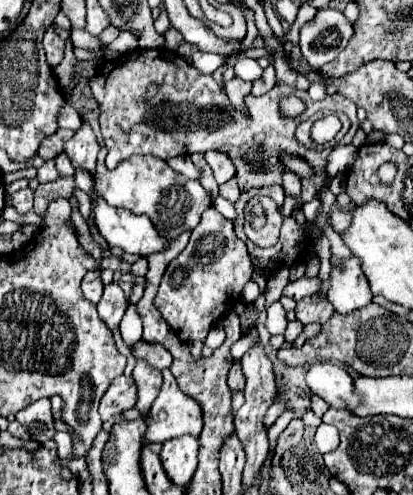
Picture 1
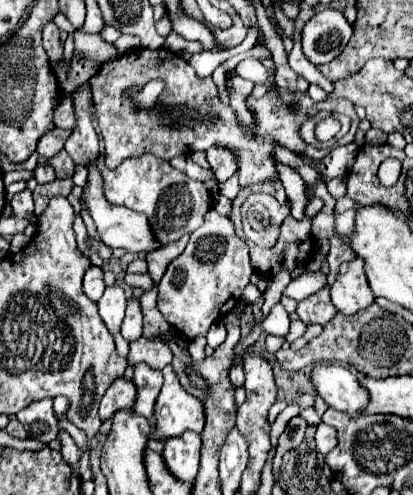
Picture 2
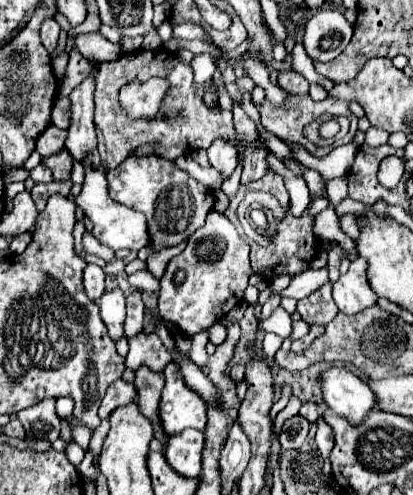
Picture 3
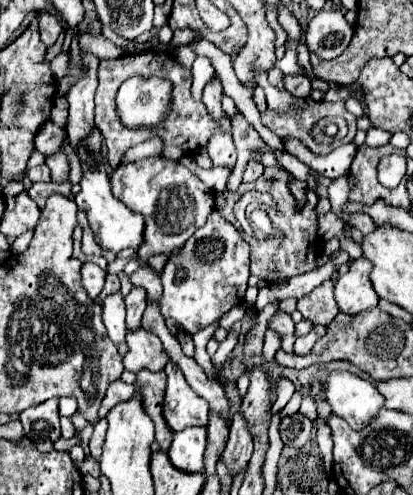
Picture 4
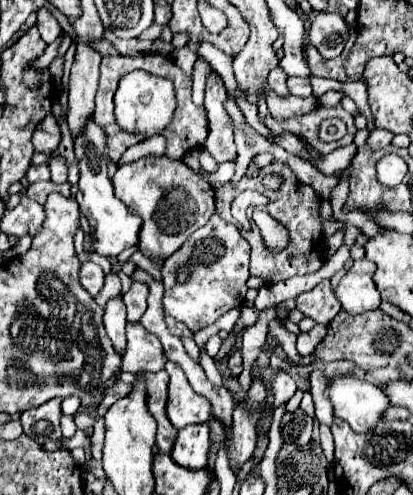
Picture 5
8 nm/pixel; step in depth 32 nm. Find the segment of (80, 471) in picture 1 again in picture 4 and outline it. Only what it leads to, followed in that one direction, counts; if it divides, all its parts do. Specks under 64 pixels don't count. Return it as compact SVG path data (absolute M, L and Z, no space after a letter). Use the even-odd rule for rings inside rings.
M91 455L85 458L78 469L83 476L90 474L95 478L99 478L102 475L99 462L95 460Z

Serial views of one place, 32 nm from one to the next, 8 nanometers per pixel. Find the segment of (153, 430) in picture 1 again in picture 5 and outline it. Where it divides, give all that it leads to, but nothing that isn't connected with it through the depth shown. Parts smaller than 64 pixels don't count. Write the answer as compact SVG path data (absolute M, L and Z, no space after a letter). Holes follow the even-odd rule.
M166 362L166 372L170 374L168 386L168 418L176 428L188 424L208 422L212 416L212 404L194 392L184 370L176 362Z

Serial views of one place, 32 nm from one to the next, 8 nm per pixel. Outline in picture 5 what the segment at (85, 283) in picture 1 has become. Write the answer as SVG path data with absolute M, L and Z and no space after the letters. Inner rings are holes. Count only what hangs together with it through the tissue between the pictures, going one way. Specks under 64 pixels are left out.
M84 262L80 268L80 284L92 294L96 296L104 284L104 272L98 264L94 262Z

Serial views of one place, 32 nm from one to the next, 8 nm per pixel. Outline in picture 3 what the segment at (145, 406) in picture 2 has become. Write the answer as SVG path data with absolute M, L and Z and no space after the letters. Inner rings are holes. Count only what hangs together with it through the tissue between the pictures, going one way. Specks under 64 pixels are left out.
M138 368L136 370L136 380L134 386L138 390L138 406L140 412L152 420L154 424L154 438L164 446L168 444L170 436L164 436L164 432L160 432L160 416L156 412L156 408L160 406L160 392L164 388L164 372L152 372L148 368Z

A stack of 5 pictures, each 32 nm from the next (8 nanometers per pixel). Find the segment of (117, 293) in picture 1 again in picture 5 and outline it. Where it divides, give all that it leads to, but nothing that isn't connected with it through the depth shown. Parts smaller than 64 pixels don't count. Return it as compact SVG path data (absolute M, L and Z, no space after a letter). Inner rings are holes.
M120 298L108 302L104 310L104 326L116 352L122 354L126 348L126 306Z

